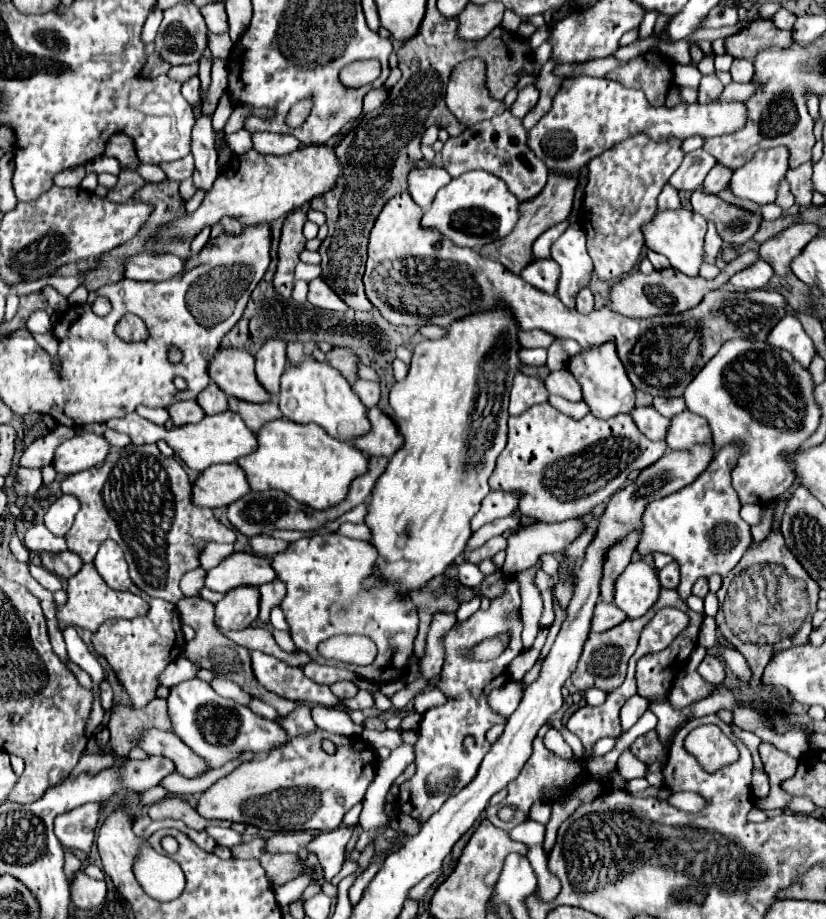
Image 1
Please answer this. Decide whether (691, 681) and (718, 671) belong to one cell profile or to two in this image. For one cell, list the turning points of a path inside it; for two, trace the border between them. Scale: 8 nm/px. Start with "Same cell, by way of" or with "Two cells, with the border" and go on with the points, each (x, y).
Two cells, with the border (707, 654), (698, 666), (698, 674), (706, 682), (719, 685)

